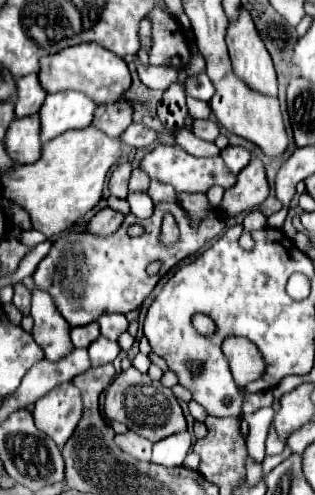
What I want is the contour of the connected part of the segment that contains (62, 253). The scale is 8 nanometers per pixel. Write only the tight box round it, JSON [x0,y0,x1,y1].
[33,202,227,326]

